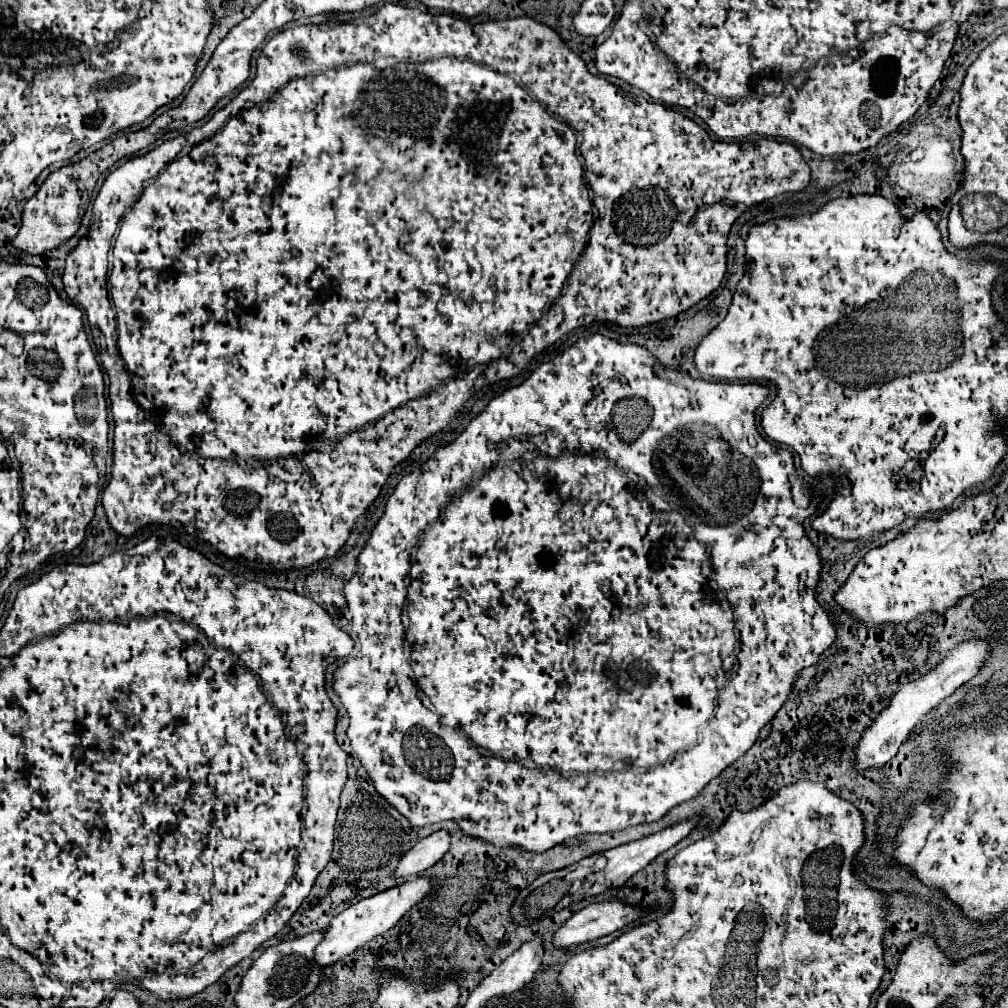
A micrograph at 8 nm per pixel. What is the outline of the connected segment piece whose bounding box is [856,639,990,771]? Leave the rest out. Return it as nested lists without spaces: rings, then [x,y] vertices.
[[[982,639],[978,641],[966,641],[962,645],[958,645],[934,671],[930,671],[928,675],[924,675],[918,681],[912,681],[908,685],[904,685],[890,701],[890,705],[878,715],[878,719],[864,731],[858,747],[856,747],[856,763],[858,769],[864,771],[868,767],[878,767],[888,763],[900,749],[900,745],[908,739],[910,731],[916,727],[916,723],[930,711],[934,709],[942,699],[946,699],[948,695],[952,695],[960,685],[964,685],[966,681],[970,681],[980,665],[984,663],[986,655],[988,655],[990,647],[988,643],[984,643]]]

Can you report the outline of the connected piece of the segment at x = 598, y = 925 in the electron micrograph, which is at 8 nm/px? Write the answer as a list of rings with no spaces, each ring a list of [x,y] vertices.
[[[618,901],[586,905],[584,909],[576,911],[568,921],[564,921],[558,931],[554,931],[552,943],[556,949],[562,949],[594,941],[622,929],[624,925],[636,921],[640,915],[640,909]]]

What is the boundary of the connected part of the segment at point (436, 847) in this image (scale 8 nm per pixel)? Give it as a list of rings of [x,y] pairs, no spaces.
[[[440,829],[430,837],[418,841],[398,863],[396,875],[398,877],[416,877],[424,873],[428,867],[438,863],[444,853],[450,849],[450,831]]]

